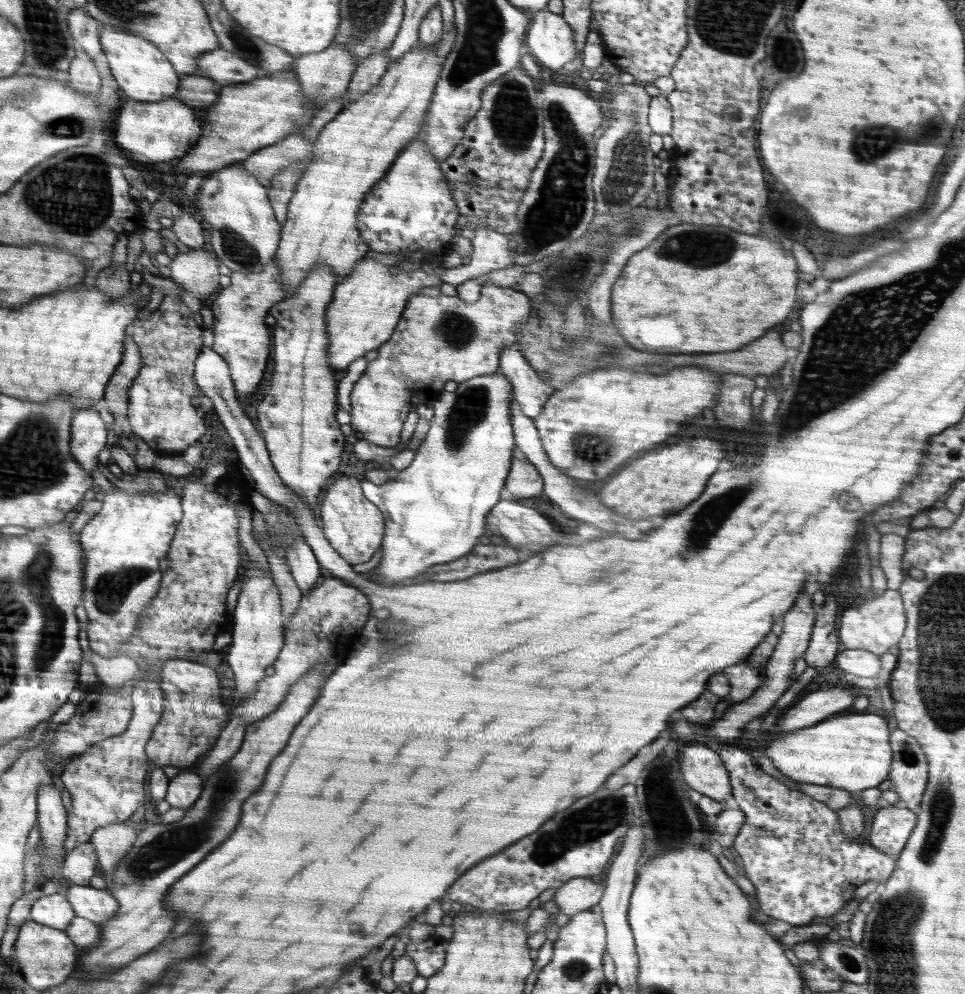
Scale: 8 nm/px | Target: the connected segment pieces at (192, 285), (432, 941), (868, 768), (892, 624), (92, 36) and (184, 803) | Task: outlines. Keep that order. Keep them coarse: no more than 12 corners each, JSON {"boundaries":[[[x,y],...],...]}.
{"boundaries":[[[209,246],[190,248],[168,266],[198,299],[219,291],[220,262]],[[432,936],[406,945],[419,975],[434,976],[444,964],[444,941]],[[848,714],[764,752],[798,783],[859,794],[890,778],[888,724]],[[897,590],[838,617],[840,642],[882,656],[906,632]],[[85,7],[67,13],[72,38],[95,61],[102,54],[97,20]],[[178,774],[163,800],[188,810],[200,797],[203,779]]]}

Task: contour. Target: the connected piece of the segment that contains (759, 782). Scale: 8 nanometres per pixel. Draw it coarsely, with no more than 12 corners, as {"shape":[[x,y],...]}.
{"shape":[[723,756],[746,820],[734,841],[764,914],[836,914],[898,857],[838,812]]}

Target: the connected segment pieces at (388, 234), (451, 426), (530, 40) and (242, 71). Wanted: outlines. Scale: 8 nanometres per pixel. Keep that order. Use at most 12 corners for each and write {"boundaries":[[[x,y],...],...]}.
{"boundaries":[[[420,136],[368,192],[378,253],[442,265],[460,214]],[[492,373],[437,394],[396,480],[392,582],[471,552],[510,476],[514,387]],[[538,10],[528,29],[530,55],[550,70],[578,58],[563,15]],[[226,50],[204,54],[200,76],[222,86],[256,78],[252,64]]]}

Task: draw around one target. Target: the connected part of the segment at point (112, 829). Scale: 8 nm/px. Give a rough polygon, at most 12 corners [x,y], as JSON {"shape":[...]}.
{"shape":[[131,821],[96,829],[100,874],[114,877],[137,838]]}

